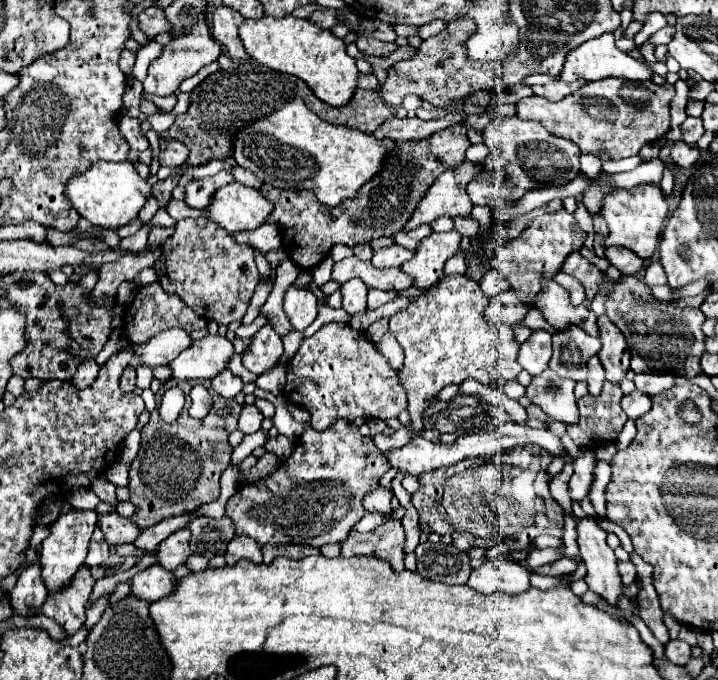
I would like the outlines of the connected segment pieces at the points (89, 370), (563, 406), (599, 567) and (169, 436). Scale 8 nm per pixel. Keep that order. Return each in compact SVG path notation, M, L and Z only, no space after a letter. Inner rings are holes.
M88 359L88 361L84 361L84 363L78 365L78 371L74 373L72 383L76 385L76 389L86 389L86 387L90 387L90 385L96 381L98 371L100 371L98 363L96 363L94 359L92 359L92 361Z
M548 369L532 379L532 383L526 387L526 397L542 407L542 411L554 421L574 425L580 415L574 385L576 383L572 379L554 377Z
M586 517L578 521L578 547L588 569L588 577L584 577L588 587L616 607L618 599L624 595L624 585L616 569L618 559L606 545L606 531L600 529L596 519Z
M170 379L166 381L158 393L156 399L160 401L162 393L170 389L172 385L180 387L186 393L186 407L180 413L178 421L174 425L166 425L158 417L158 409L150 413L148 425L142 429L142 447L138 457L130 465L130 501L136 505L136 513L132 515L132 521L140 527L152 527L160 523L162 519L174 517L174 515L184 515L194 511L196 507L210 503L218 499L220 495L220 475L230 463L232 455L232 445L228 443L228 435L238 427L238 417L242 411L242 405L236 403L236 399L224 399L218 393L212 393L214 405L210 413L204 419L192 419L188 415L190 407L190 397L188 391L194 381L180 381L180 379ZM220 407L232 407L230 419L222 421L218 419L216 411Z

